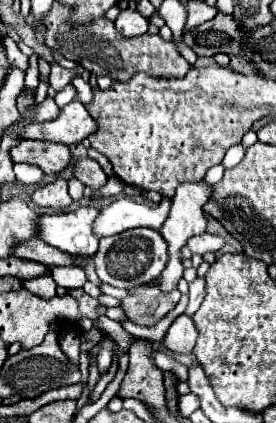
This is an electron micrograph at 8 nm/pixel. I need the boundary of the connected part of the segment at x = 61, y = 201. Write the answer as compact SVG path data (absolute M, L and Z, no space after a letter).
M55 178L55 180L49 182L49 184L41 184L41 186L31 194L31 200L33 200L37 206L41 206L41 208L49 206L49 208L55 208L55 210L59 210L59 212L67 210L69 204L73 202L71 196L69 196L69 192L67 192L67 180L63 180L63 178Z

